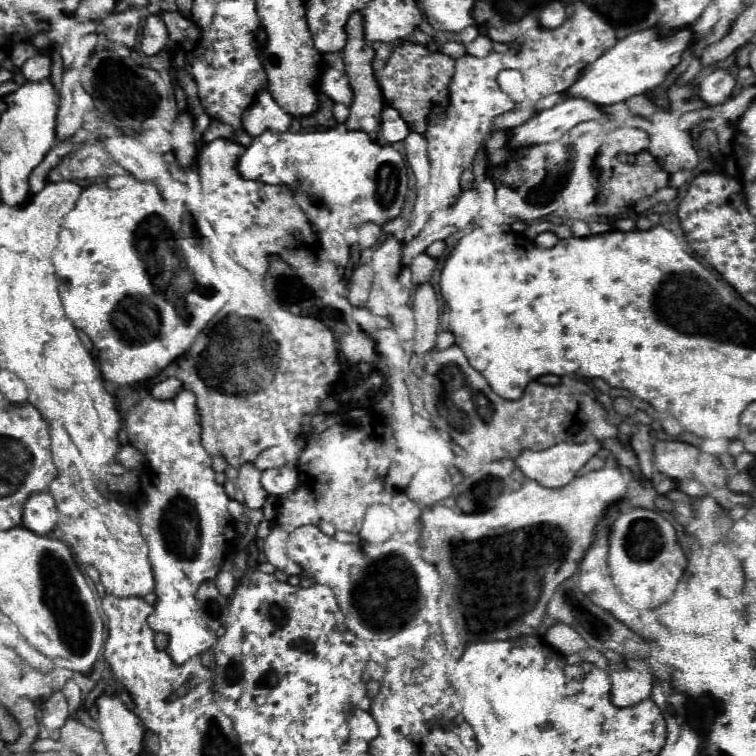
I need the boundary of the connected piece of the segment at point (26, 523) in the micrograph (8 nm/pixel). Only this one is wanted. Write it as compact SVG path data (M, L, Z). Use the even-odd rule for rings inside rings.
M50 493L32 495L22 513L22 527L36 535L48 535L58 523L58 511Z

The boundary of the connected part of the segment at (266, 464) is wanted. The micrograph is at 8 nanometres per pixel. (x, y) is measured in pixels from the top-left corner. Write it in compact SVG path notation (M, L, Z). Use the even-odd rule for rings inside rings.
M266 449L258 455L258 459L254 461L254 467L264 471L264 469L270 469L270 467L282 467L284 465L284 457L278 455L276 449Z

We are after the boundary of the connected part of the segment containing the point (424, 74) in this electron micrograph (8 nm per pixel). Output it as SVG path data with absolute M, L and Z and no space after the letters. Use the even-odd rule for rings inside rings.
M404 41L394 49L390 61L378 73L378 83L386 105L396 109L412 131L424 133L426 113L430 113L430 105L434 105L434 101L442 101L442 97L446 97L446 89L450 85L452 75L454 61L450 57L440 51L428 51L422 45Z

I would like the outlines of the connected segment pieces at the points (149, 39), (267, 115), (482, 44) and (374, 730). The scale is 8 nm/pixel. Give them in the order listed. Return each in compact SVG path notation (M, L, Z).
M148 15L142 31L142 51L146 55L156 55L162 49L166 49L168 43L170 43L170 37L164 21L156 15Z
M260 89L254 103L242 115L242 129L250 137L258 137L266 129L270 131L288 131L290 115L272 99L268 89Z
M478 35L478 37L470 43L470 49L468 49L468 45L466 45L466 51L468 51L470 55L474 55L474 57L486 57L486 55L492 51L492 43L490 43L490 39L488 39L486 35Z
M358 711L354 723L352 723L352 739L364 739L364 741L372 741L378 735L378 725L374 721L374 717L368 711Z

